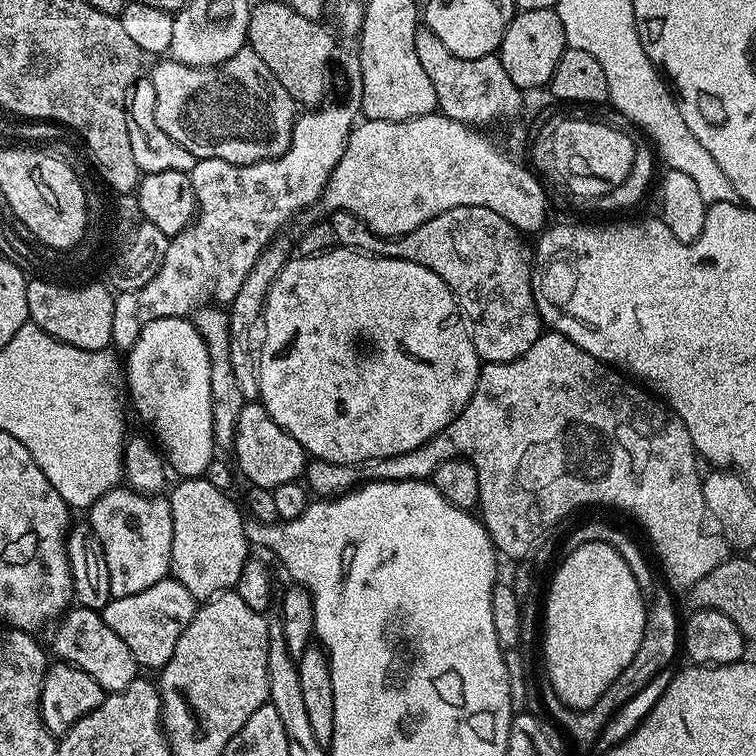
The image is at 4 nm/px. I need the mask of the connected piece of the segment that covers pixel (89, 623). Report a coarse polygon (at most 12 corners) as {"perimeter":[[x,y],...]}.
{"perimeter":[[97,609],[60,617],[51,651],[105,693],[138,678],[130,646]]}

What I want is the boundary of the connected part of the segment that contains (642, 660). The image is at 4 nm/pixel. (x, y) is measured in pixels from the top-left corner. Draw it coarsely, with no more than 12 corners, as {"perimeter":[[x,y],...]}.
{"perimeter":[[653,587],[642,646],[594,706],[571,708],[545,687],[547,715],[595,745],[615,712],[673,663],[682,620]]}

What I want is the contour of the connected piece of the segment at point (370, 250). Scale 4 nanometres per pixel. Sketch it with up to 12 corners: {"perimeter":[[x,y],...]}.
{"perimeter":[[451,208],[381,238],[333,212],[337,245],[434,270],[481,361],[542,335],[533,253],[506,218]]}

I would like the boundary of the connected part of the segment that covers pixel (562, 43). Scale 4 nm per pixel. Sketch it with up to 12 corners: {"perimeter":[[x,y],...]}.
{"perimeter":[[555,8],[517,11],[500,43],[521,90],[551,85],[567,47]]}

